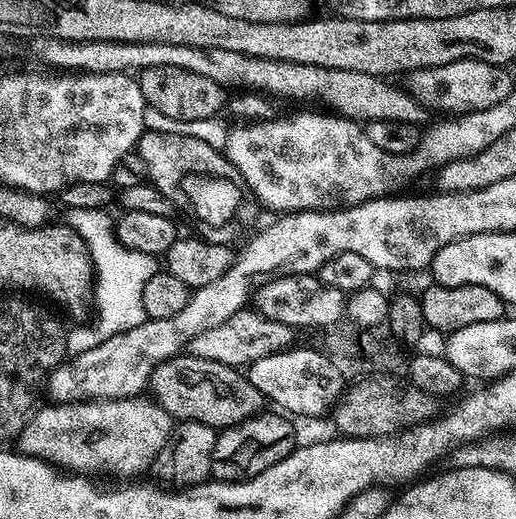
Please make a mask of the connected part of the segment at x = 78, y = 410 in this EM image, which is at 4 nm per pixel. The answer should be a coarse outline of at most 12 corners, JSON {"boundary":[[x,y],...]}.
{"boundary":[[145,395],[39,407],[16,442],[76,474],[134,478],[169,442]]}

